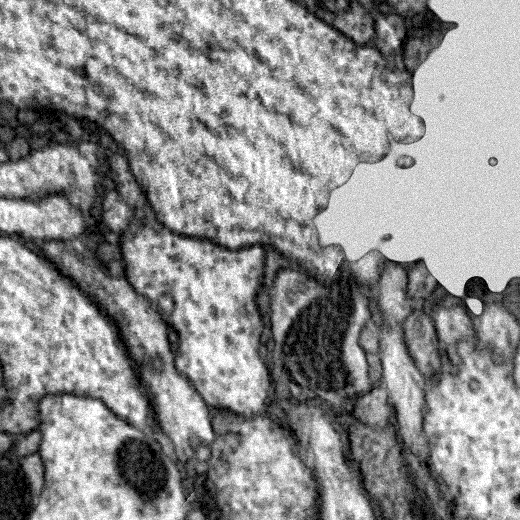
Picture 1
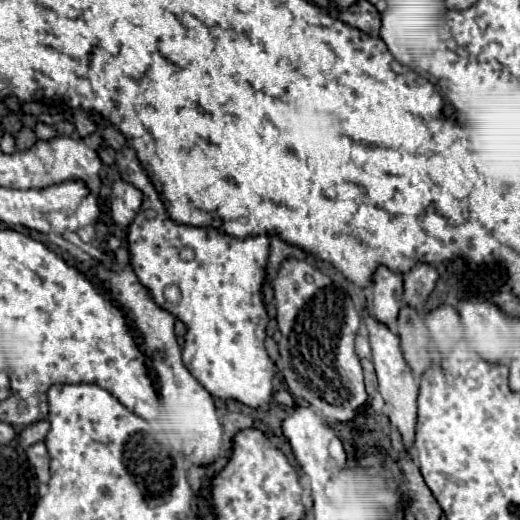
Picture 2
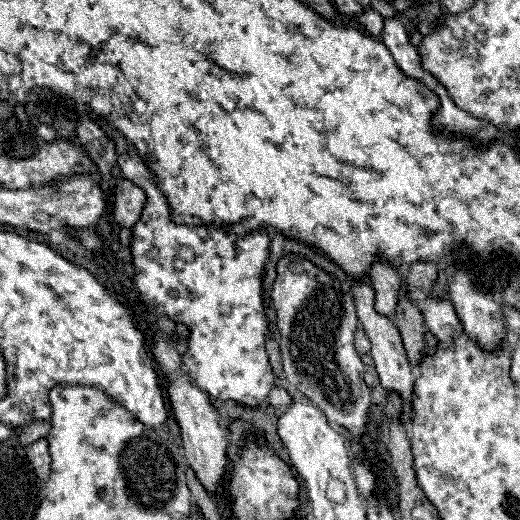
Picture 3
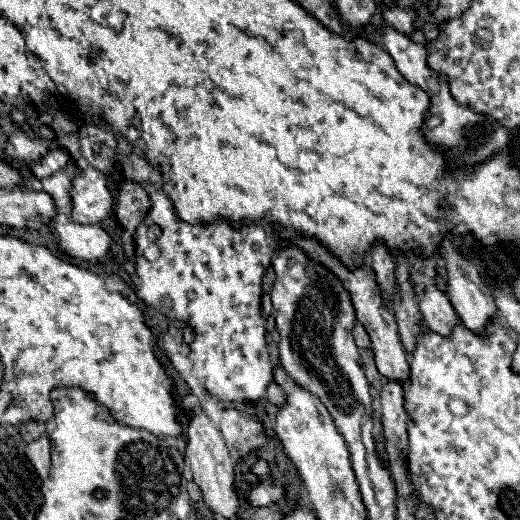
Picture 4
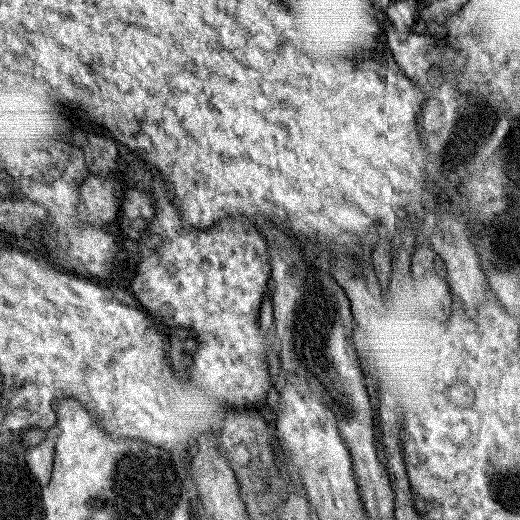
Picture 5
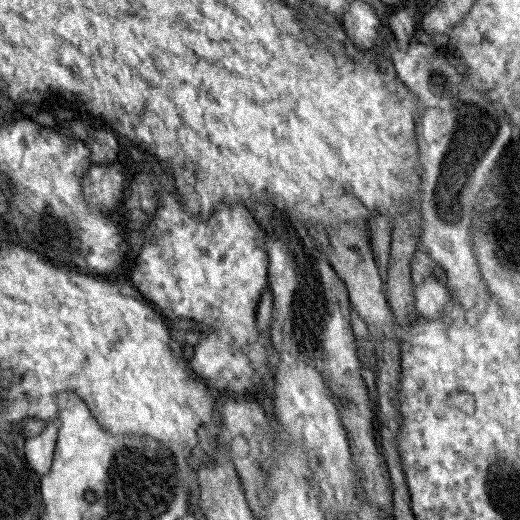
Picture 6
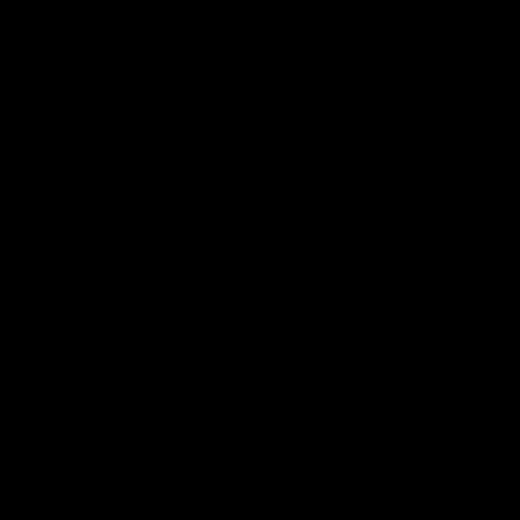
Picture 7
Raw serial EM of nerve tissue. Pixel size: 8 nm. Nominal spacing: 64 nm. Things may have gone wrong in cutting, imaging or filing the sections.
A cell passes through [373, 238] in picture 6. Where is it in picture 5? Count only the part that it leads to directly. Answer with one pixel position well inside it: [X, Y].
[383, 256]

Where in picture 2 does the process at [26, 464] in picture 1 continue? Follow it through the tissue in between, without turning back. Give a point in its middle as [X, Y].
[39, 457]

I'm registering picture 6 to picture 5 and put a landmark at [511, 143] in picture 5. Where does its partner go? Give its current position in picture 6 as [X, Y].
[512, 151]

